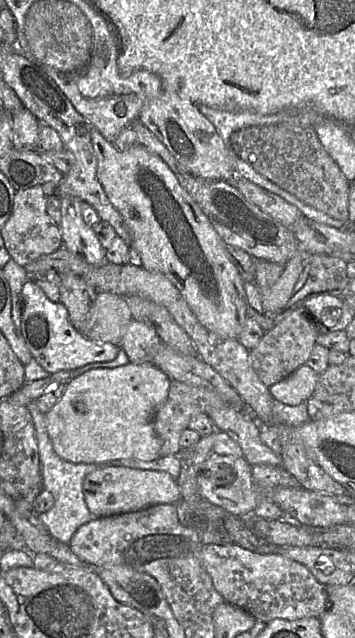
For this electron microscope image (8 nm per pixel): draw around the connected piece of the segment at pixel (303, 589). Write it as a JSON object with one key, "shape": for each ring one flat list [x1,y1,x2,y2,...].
{"shape":[[203,544,200,560,224,600,249,612,256,621,319,619,327,607,326,586,306,566,283,554,253,552,236,544]]}

